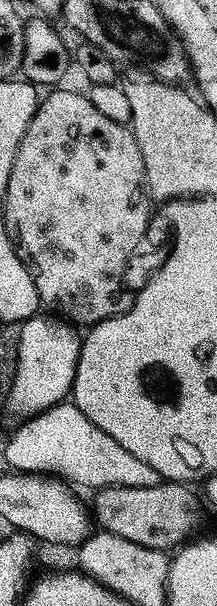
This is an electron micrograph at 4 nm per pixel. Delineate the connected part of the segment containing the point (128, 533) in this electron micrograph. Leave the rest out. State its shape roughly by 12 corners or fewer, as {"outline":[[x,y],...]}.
{"outline":[[177,481],[94,490],[94,524],[171,551],[199,525]]}

